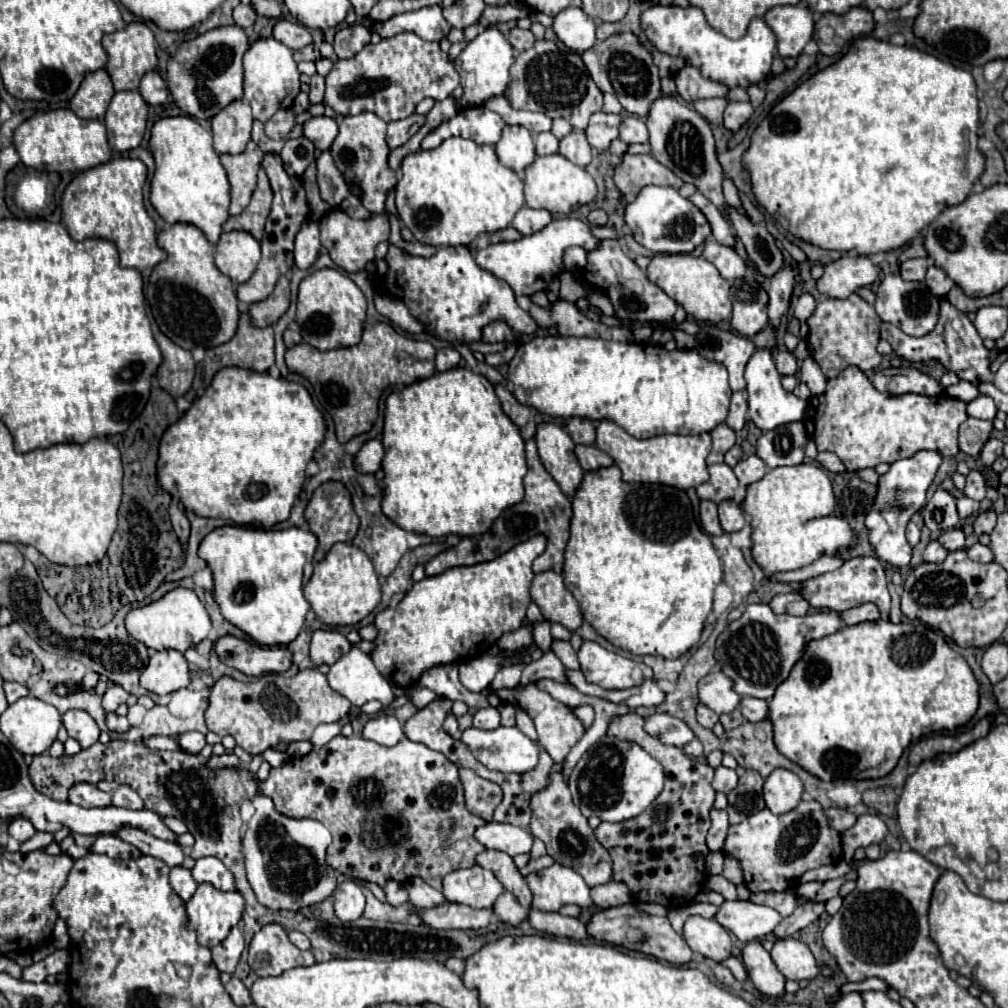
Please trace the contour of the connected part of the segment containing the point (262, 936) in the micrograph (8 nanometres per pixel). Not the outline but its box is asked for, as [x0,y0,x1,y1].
[248,924,300,976]

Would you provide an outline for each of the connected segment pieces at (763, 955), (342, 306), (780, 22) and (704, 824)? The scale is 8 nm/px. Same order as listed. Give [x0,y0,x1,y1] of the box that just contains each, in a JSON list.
[[742,942,786,998],[296,268,366,350],[764,4,814,58],[594,712,716,908]]

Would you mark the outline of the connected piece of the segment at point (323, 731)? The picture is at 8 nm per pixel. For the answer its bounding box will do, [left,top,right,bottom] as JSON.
[311,715,353,751]

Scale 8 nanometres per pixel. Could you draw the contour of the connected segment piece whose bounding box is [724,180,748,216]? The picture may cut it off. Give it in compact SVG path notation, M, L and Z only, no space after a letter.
M724 180L724 198L726 198L726 202L728 202L732 208L736 208L736 212L740 212L740 214L748 216L748 214L746 214L746 210L744 210L744 206L742 206L742 202L740 202L738 190L734 188L734 184L732 184L730 180Z

